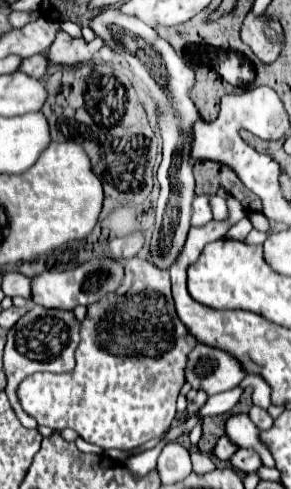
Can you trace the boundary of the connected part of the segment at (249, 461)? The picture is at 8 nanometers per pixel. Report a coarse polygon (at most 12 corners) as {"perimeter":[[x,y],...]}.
{"perimeter":[[237,451],[229,459],[241,473],[253,473],[261,467],[255,451]]}

